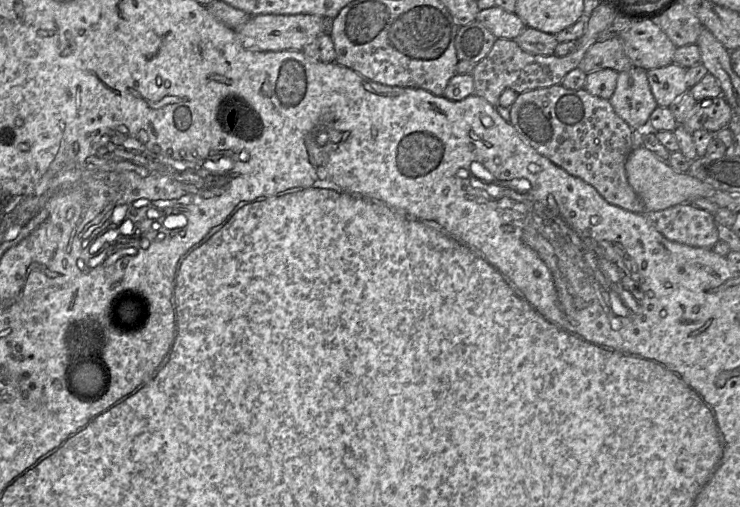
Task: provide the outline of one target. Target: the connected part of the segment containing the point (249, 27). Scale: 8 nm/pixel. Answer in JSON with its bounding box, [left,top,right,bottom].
[233,14,328,51]

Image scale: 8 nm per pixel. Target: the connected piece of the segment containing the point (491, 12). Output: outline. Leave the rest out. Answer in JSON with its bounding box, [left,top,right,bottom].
[476,6,526,39]

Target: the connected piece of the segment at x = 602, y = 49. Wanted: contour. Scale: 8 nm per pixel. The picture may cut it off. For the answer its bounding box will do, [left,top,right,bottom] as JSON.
[578,37,631,74]

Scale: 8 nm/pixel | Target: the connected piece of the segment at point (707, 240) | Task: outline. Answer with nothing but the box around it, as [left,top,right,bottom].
[644,203,719,248]

